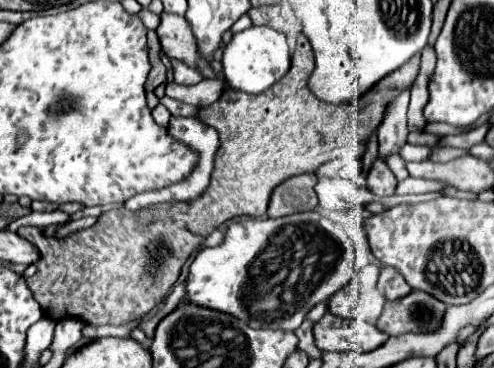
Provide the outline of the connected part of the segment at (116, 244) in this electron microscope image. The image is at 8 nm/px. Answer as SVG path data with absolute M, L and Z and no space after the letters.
M300 33L296 51L292 55L292 67L284 75L284 79L280 79L280 83L272 85L268 91L260 95L248 95L242 91L224 89L222 97L216 103L212 103L206 109L200 109L198 119L206 117L204 123L214 127L220 133L220 149L216 153L212 183L202 197L188 203L158 203L158 205L144 207L140 211L128 211L124 207L118 207L108 213L102 213L96 225L76 231L66 239L46 237L44 231L40 231L40 227L20 227L18 233L24 239L28 239L32 245L36 245L42 255L40 261L36 263L38 273L26 279L32 295L38 299L44 313L56 321L68 315L68 317L80 317L88 325L128 325L140 319L142 315L154 311L158 303L166 297L166 293L172 289L172 285L176 283L186 259L192 255L196 247L202 245L204 237L208 237L218 225L238 215L264 217L274 187L278 187L288 177L314 173L316 167L344 153L346 147L352 147L354 153L362 155L364 143L368 135L382 121L386 105L396 97L398 91L402 91L416 79L418 69L420 69L420 55L414 55L400 69L380 79L380 83L376 83L376 87L366 91L354 105L324 103L308 91L308 79L314 71L314 55L306 35Z

